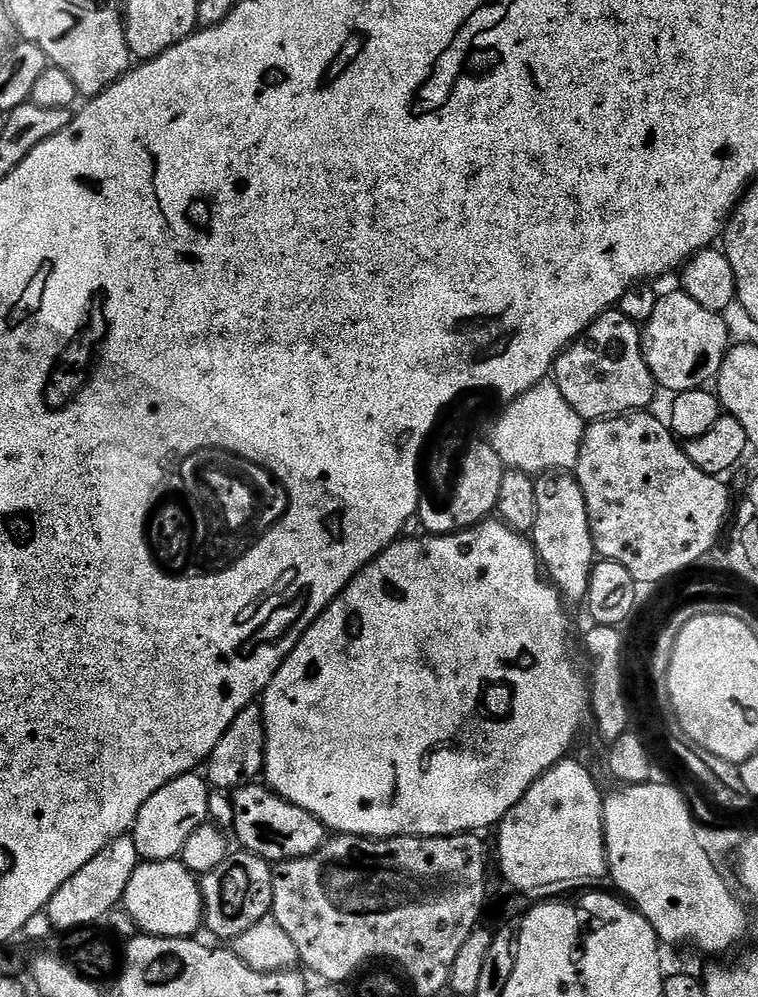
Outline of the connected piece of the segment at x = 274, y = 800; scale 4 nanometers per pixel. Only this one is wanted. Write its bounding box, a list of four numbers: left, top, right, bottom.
[231,782,326,862]

